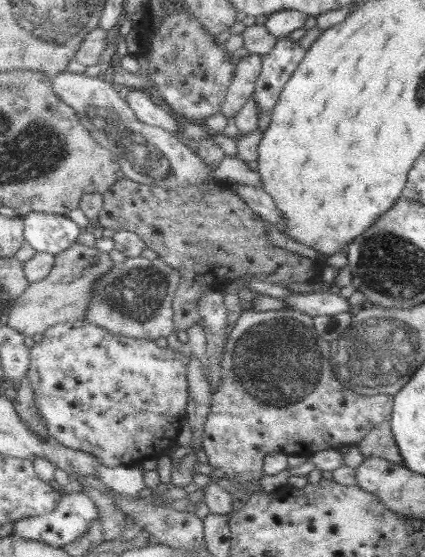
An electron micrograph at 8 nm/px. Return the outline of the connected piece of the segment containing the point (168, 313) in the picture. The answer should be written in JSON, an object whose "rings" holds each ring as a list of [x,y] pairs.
{"rings":[[[128,257],[97,281],[85,319],[123,336],[164,343],[177,329],[172,302],[181,279],[182,274],[161,258]]]}

